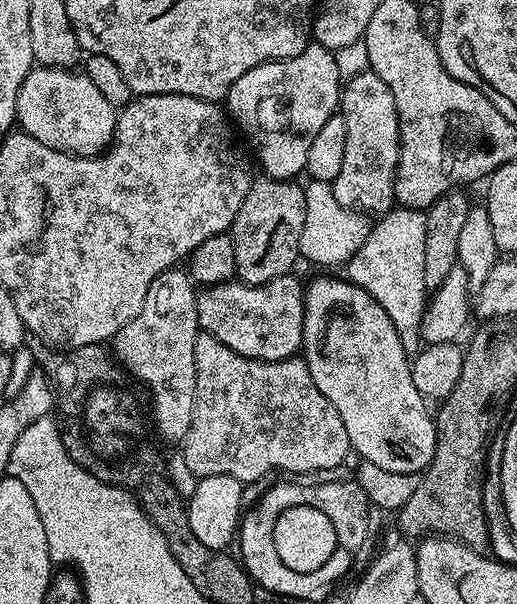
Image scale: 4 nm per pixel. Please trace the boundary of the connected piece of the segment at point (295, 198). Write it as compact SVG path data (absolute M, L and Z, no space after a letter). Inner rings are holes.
M259 175L252 180L249 195L245 195L245 203L241 203L241 211L237 211L237 219L233 219L229 236L233 239L233 255L237 255L235 277L247 285L267 285L273 279L292 272L295 261L300 260L301 231L305 227L306 195L304 186L294 180L279 181L275 177Z

